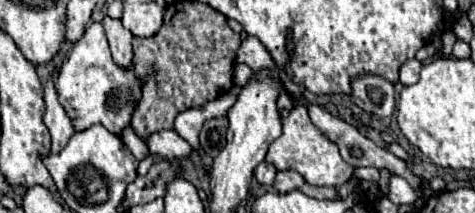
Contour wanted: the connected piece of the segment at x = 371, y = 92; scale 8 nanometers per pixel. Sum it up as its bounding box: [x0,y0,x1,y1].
[351,74,395,118]

